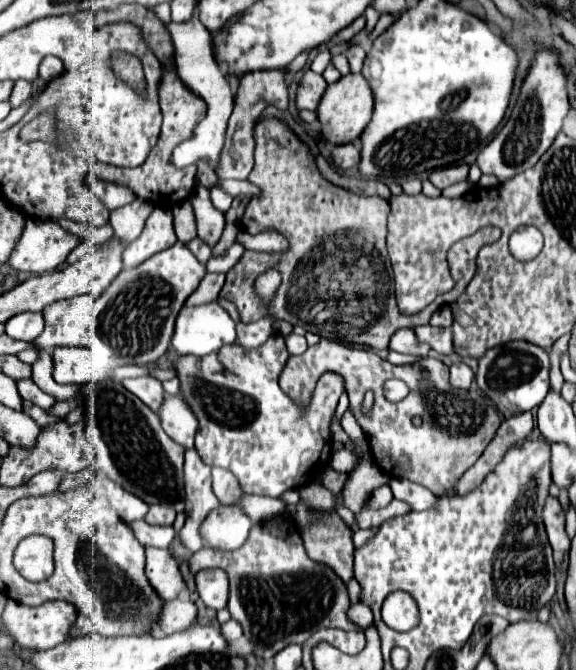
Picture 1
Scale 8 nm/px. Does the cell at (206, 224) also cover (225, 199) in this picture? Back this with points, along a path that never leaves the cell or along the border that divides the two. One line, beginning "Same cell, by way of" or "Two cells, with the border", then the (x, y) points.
Two cells, with the border (210, 189), (210, 197), (213, 206), (215, 206), (215, 208), (218, 208), (222, 213), (224, 213)

